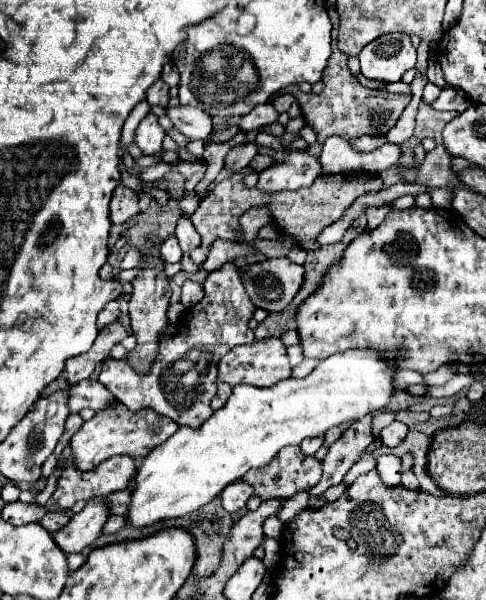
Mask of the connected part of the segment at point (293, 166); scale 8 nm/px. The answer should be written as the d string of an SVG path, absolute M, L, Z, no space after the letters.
M267 132L257 134L256 143L275 150L273 164L263 172L259 172L257 188L261 190L267 190L267 192L299 190L299 188L311 186L315 178L323 174L323 168L317 156L297 150L293 144L285 146L283 140L273 134L267 134Z

